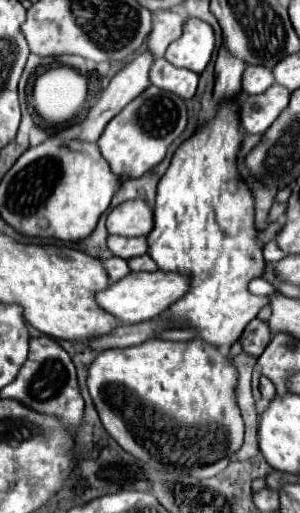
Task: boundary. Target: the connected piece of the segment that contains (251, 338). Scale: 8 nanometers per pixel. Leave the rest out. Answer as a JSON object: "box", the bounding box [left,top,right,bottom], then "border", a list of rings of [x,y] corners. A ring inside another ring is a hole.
{"box":[241,319,271,357],"border":[[[253,319],[243,335],[241,335],[241,343],[243,343],[243,349],[253,355],[253,357],[259,357],[263,353],[263,349],[269,345],[271,341],[271,331],[269,331],[269,323],[267,321],[261,321],[261,319]]]}

